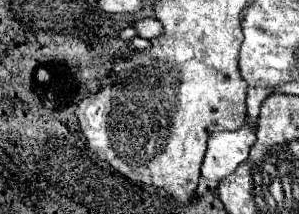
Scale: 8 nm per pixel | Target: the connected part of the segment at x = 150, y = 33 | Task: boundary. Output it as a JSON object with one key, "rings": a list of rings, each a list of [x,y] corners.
{"rings":[[[136,19],[130,25],[136,29],[138,37],[144,37],[144,39],[154,39],[162,33],[162,25],[154,19]]]}

